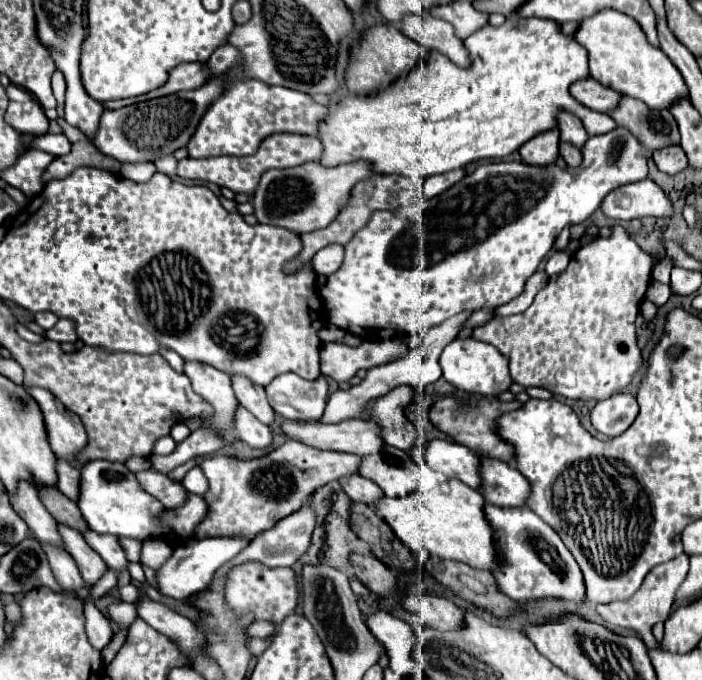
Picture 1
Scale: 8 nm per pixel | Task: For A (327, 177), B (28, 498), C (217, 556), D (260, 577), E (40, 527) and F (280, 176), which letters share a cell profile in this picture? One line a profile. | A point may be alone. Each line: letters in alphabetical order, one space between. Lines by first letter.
A F
B E
C
D

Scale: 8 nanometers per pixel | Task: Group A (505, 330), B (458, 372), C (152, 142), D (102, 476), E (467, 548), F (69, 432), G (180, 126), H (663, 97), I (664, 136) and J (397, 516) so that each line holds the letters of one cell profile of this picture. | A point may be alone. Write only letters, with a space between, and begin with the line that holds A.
A
B
C G
D
E J
F
H
I

